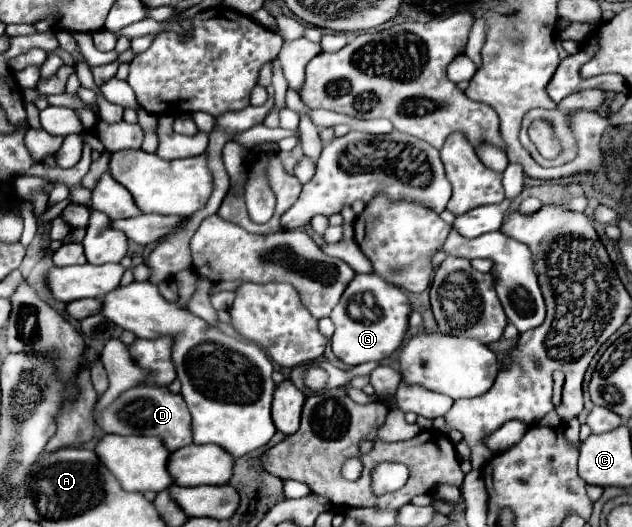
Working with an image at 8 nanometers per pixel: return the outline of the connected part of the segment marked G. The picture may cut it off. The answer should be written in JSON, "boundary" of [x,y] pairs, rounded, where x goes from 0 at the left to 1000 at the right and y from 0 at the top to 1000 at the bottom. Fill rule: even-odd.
{"boundary":[[[565,520],[524,592],[530,615],[530,634],[524,641],[527,672],[552,694],[616,679],[641,645],[647,596],[650,577],[638,550],[609,535],[597,520]]]}

